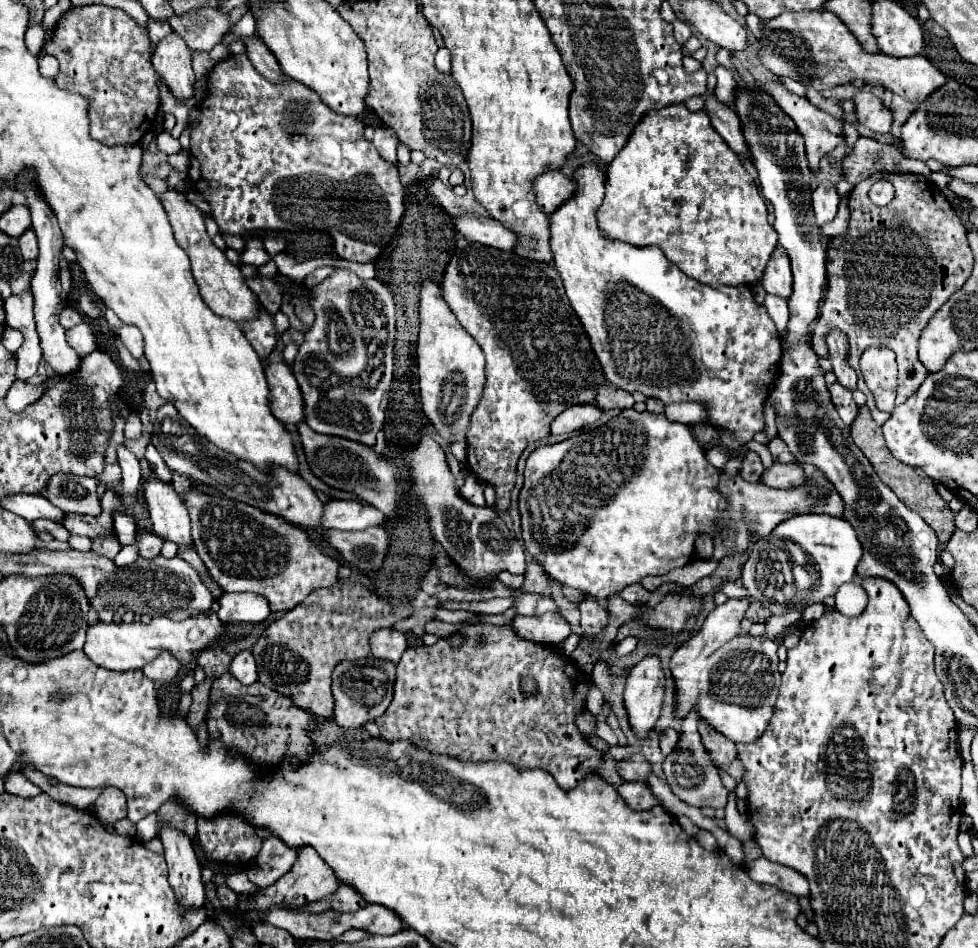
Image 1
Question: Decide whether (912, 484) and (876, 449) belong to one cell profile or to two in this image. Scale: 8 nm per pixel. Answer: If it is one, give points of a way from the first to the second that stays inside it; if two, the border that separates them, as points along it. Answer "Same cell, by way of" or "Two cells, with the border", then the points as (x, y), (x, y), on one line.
Same cell, by way of (892, 470)

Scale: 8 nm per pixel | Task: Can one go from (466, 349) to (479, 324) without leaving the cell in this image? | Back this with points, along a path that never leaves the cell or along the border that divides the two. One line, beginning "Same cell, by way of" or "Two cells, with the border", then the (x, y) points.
Two cells, with the border (447, 302), (450, 310), (456, 315), (458, 322), (476, 340), (477, 345), (484, 353), (485, 384)

